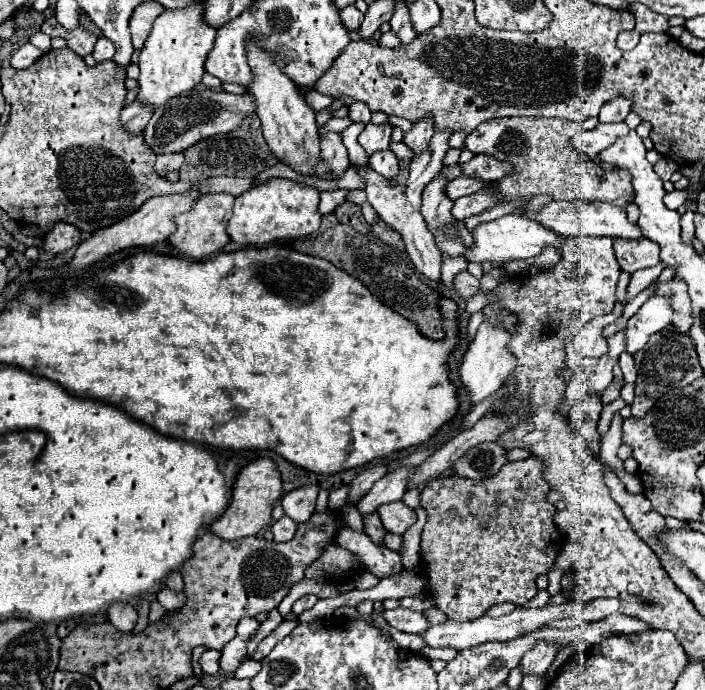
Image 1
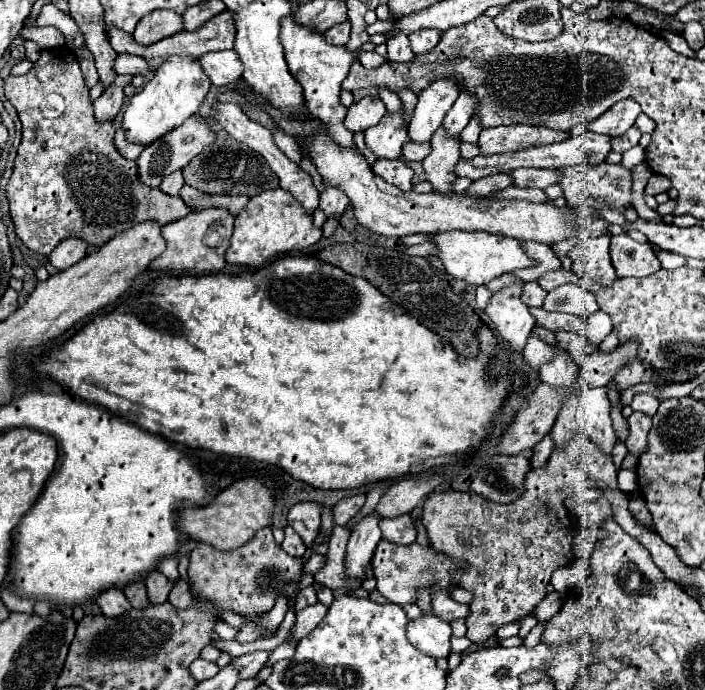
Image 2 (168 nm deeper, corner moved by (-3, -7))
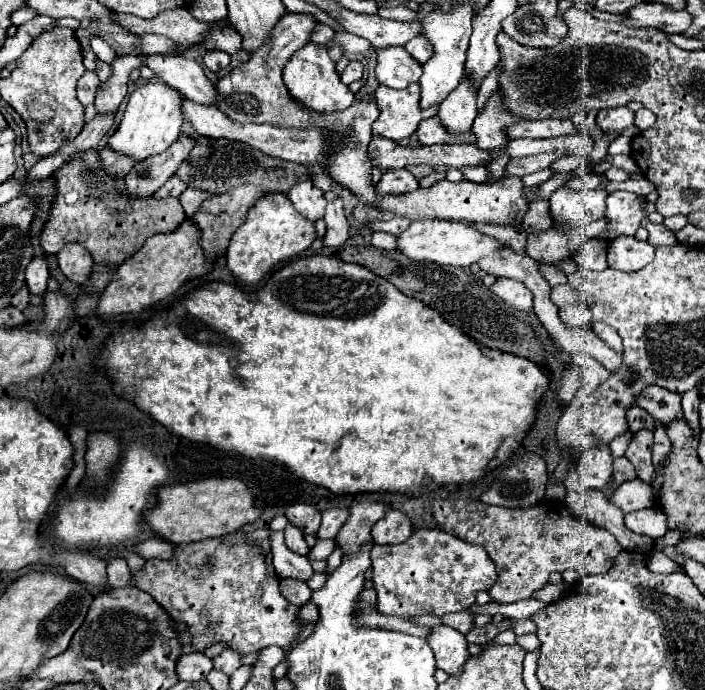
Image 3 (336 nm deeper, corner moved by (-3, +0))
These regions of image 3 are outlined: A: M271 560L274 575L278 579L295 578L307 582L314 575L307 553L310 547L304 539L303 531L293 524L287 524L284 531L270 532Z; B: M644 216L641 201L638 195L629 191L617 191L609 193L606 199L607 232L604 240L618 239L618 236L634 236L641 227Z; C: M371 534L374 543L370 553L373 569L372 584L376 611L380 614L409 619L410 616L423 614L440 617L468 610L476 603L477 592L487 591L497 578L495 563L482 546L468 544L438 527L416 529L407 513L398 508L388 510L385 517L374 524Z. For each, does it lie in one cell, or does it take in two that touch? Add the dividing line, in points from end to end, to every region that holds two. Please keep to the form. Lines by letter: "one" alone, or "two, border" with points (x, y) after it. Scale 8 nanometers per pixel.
A: two, border (284, 531), (284, 543), (291, 550), (306, 556)
B: one
C: two, border (416, 529), (400, 543), (374, 544)

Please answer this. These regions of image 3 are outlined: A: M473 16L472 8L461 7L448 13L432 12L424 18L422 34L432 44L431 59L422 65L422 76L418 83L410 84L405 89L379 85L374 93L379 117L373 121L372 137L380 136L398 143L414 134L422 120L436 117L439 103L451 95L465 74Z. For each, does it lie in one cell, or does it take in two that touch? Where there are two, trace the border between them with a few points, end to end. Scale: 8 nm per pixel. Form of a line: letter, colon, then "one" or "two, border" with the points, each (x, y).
A: two, border (418, 83), (418, 104), (425, 109), (432, 105), (437, 106)

